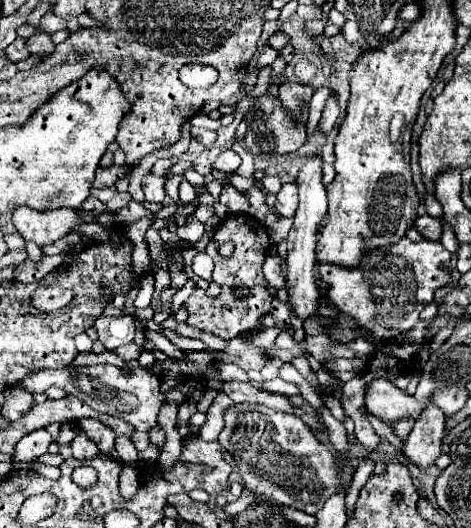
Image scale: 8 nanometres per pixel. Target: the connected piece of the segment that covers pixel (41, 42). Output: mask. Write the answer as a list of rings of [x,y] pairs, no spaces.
[[[37,32],[37,34],[33,34],[31,38],[27,38],[25,46],[27,46],[29,54],[37,54],[41,60],[43,60],[45,56],[53,54],[53,50],[55,50],[55,44],[53,44],[53,40],[51,40],[51,36],[49,36],[47,32]]]

